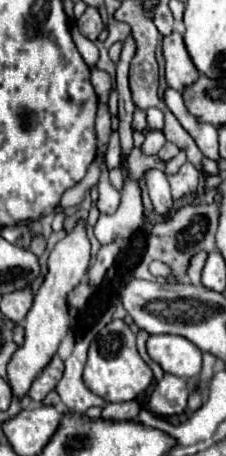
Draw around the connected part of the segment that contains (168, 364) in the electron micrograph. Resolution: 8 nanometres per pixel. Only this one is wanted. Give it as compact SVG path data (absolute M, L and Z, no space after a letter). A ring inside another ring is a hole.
M157 334L147 340L147 354L165 372L179 378L195 378L201 372L201 350L183 336Z

